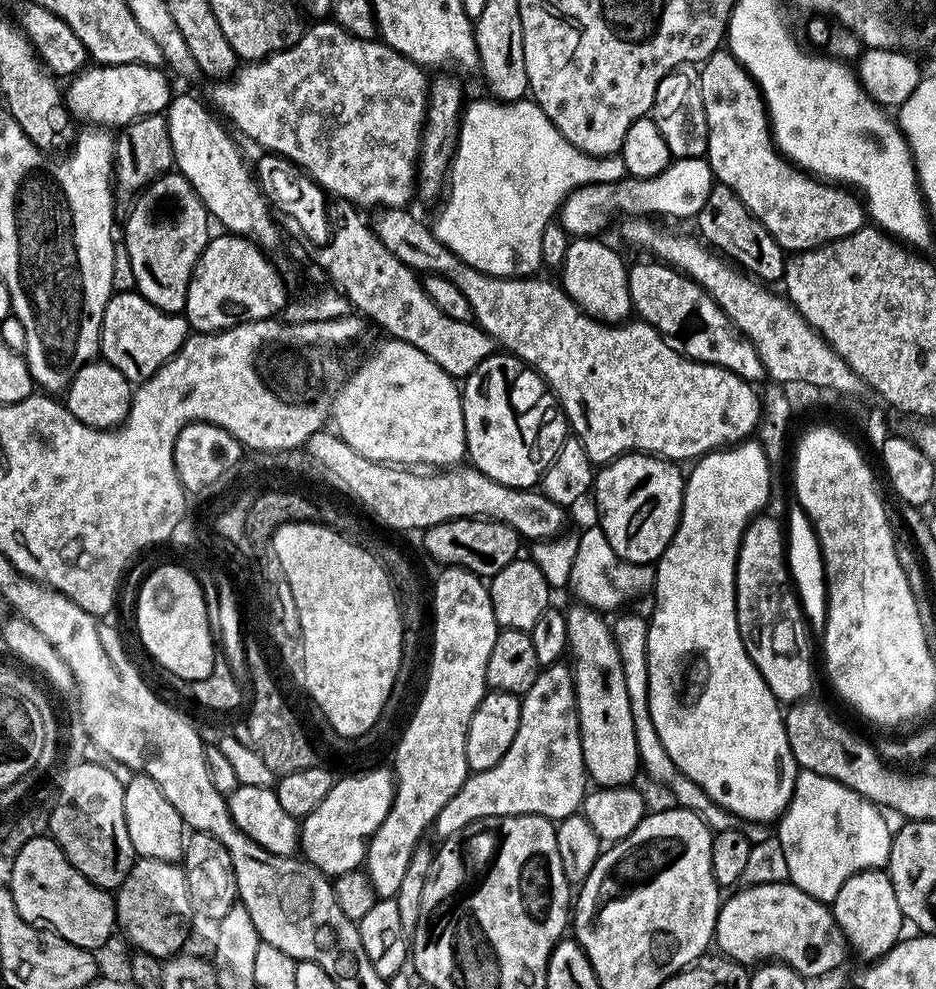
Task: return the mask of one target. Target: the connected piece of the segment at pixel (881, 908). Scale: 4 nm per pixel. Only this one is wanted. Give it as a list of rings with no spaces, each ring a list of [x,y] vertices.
[[[869,870],[851,876],[842,882],[842,890],[830,901],[832,917],[838,922],[842,934],[848,940],[849,949],[871,962],[887,954],[901,939],[900,931],[906,928],[898,897],[894,895],[892,880],[884,870]]]

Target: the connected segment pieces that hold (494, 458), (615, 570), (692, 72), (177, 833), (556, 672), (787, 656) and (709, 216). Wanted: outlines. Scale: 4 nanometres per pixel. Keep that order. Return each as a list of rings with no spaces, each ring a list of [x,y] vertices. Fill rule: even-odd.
[[[488,354],[463,381],[466,456],[471,467],[486,474],[486,478],[494,478],[494,482],[502,482],[502,486],[536,488],[546,469],[554,462],[565,436],[569,435],[568,421],[564,419],[564,411],[552,395],[552,389],[533,368],[514,355],[500,355],[504,356]]]
[[[592,526],[592,528],[588,528],[585,530],[584,533],[579,533],[578,536],[578,555],[576,555],[576,557],[574,557],[574,570],[570,570],[570,578],[568,579],[571,591],[576,591],[576,596],[579,601],[579,603],[581,605],[583,605],[583,607],[585,608],[594,608],[596,609],[597,612],[601,613],[601,614],[609,614],[608,612],[612,612],[615,613],[617,610],[623,609],[625,606],[628,605],[624,605],[623,604],[628,604],[631,602],[631,600],[636,600],[639,598],[639,596],[644,596],[649,593],[651,593],[653,591],[654,585],[656,583],[656,569],[655,567],[653,567],[652,564],[635,564],[634,562],[630,562],[629,560],[627,560],[626,558],[622,558],[617,552],[615,552],[613,550],[613,548],[610,546],[610,542],[608,541],[608,539],[606,538],[606,534],[604,533],[604,531],[602,531],[602,529],[598,526]]]
[[[680,64],[670,70],[658,82],[658,90],[654,94],[652,111],[653,122],[666,138],[666,146],[670,146],[670,154],[678,160],[699,160],[708,154],[708,127],[706,126],[706,110],[702,106],[702,82],[700,70],[695,64]]]
[[[136,774],[124,785],[126,831],[130,833],[130,846],[134,846],[141,860],[157,860],[180,864],[184,859],[186,825],[178,810],[159,789],[158,782],[143,774]]]
[[[564,662],[549,664],[537,674],[534,686],[523,693],[518,734],[514,734],[510,750],[490,770],[469,775],[458,794],[442,806],[434,832],[444,840],[456,838],[467,824],[495,816],[545,816],[559,822],[581,811],[589,784],[582,758],[572,669]]]
[[[761,514],[748,525],[746,534],[742,538],[740,543],[740,553],[738,554],[738,562],[736,563],[736,621],[738,622],[738,630],[740,631],[740,637],[744,643],[744,649],[746,654],[754,662],[754,666],[762,674],[762,678],[766,682],[766,686],[770,686],[770,690],[776,696],[777,700],[781,702],[797,702],[803,701],[805,698],[811,697],[812,692],[812,640],[808,637],[810,633],[810,625],[804,618],[804,609],[800,606],[800,598],[796,595],[792,577],[790,575],[790,569],[788,561],[786,559],[786,532],[776,520],[771,520],[768,514]]]
[[[713,183],[700,215],[695,217],[694,224],[700,227],[699,235],[717,253],[723,254],[745,273],[751,274],[768,286],[775,285],[775,280],[776,283],[783,281],[786,259],[784,249],[778,246],[778,242],[774,242],[774,238],[762,226],[762,222],[758,222],[750,214],[750,210],[746,210],[738,194],[734,194],[734,190],[730,190],[725,184]]]

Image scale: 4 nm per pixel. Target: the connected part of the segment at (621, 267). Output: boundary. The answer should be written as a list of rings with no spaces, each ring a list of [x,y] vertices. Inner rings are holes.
[[[600,238],[573,239],[566,250],[566,258],[558,269],[558,275],[561,276],[559,279],[564,293],[593,320],[619,324],[633,315],[626,263],[610,245],[603,244]]]

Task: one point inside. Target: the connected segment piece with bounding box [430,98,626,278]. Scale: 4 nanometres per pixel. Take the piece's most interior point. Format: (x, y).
(512, 169)

